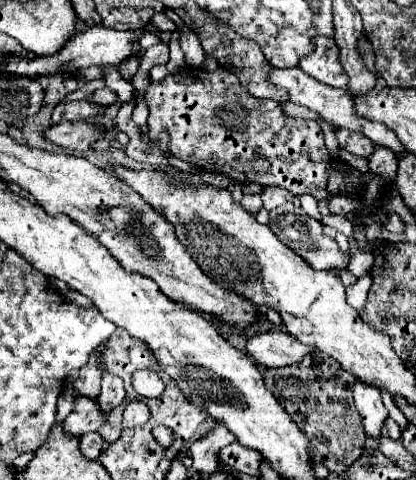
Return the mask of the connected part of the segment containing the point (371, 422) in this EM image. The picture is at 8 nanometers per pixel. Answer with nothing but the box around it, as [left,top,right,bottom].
[353,381,389,457]

